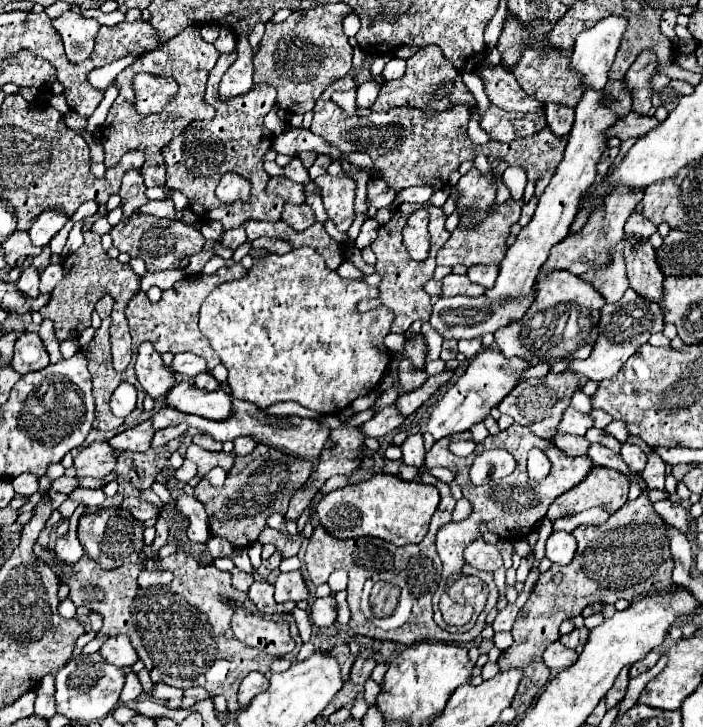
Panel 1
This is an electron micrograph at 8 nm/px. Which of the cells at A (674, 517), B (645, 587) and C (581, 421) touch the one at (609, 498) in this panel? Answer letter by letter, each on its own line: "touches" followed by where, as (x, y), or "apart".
A: apart
B: touches (619, 507)
C: apart

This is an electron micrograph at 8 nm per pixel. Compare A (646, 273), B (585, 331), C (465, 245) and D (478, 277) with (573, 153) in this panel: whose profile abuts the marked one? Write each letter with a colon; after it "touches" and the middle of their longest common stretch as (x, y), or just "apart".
A: apart
B: touches (535, 279)
C: touches (504, 254)
D: touches (496, 278)

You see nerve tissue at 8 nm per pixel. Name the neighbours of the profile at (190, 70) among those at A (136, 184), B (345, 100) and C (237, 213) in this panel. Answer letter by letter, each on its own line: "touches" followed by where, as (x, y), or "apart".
A: touches (143, 178)
B: apart
C: touches (193, 122)

